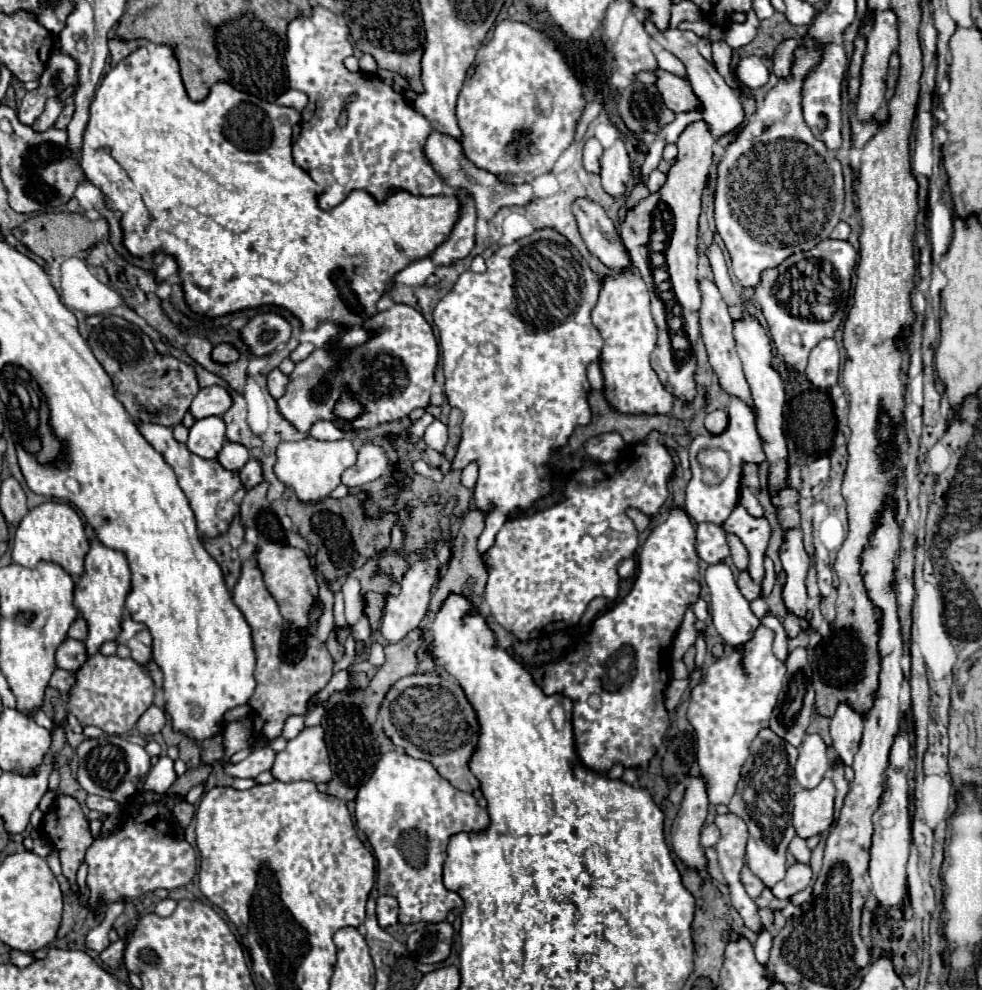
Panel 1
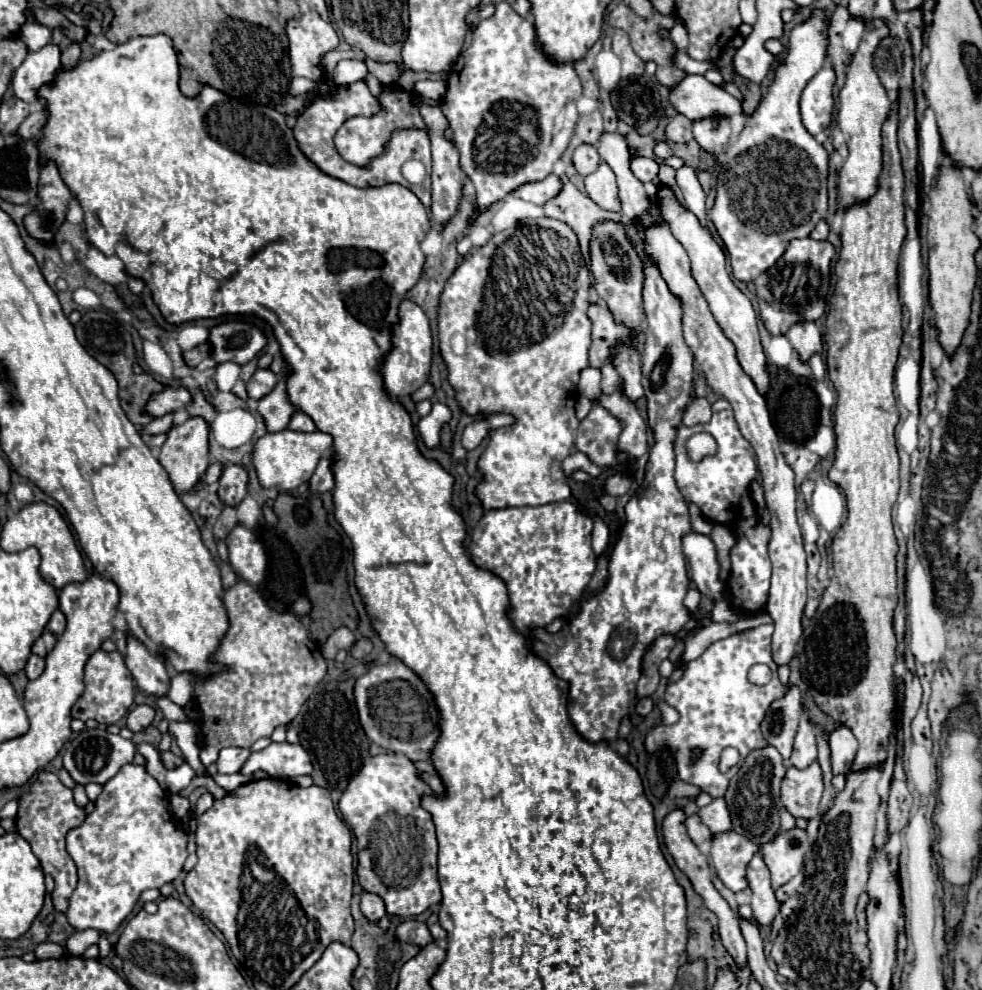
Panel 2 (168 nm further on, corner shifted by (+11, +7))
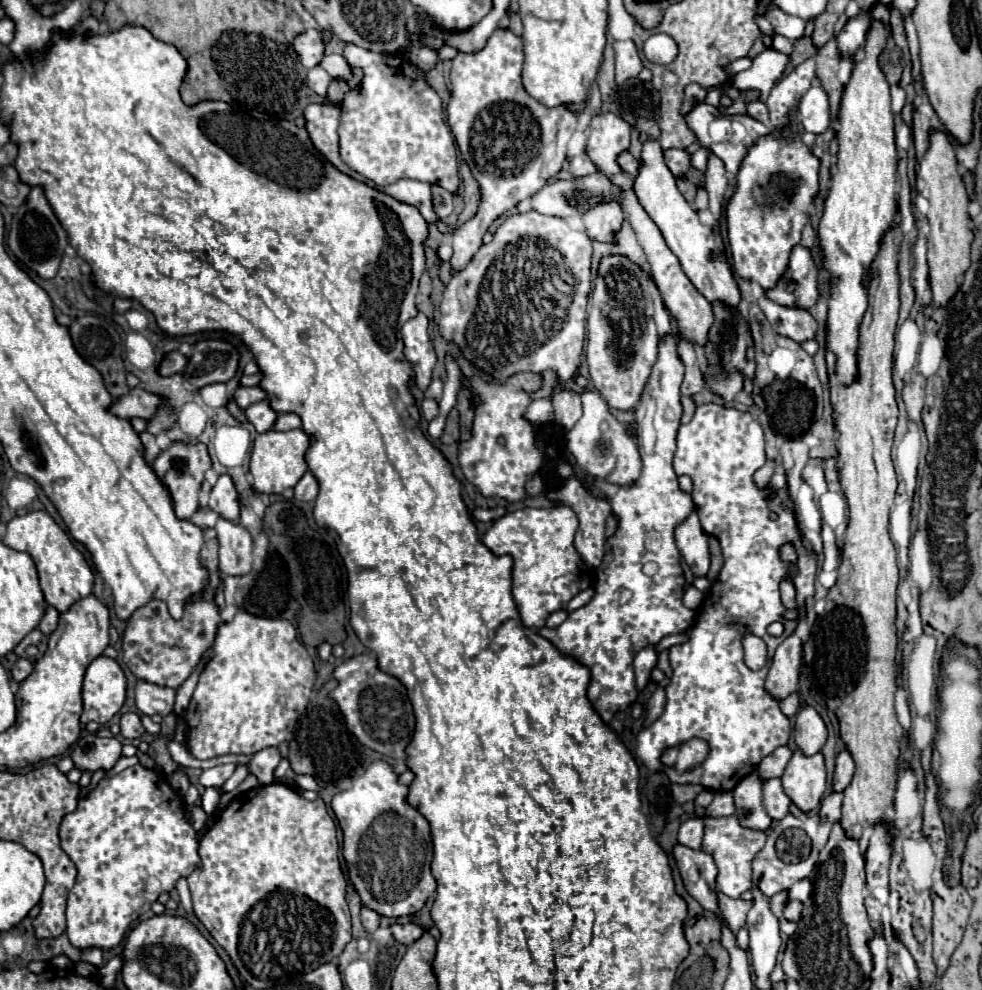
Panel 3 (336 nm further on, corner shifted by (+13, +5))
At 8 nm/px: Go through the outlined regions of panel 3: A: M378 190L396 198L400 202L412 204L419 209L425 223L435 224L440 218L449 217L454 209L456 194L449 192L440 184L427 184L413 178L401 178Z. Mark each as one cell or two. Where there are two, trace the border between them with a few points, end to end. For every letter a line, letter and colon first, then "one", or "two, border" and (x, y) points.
A: two, border (432, 185), (430, 187), (432, 207), (438, 217)

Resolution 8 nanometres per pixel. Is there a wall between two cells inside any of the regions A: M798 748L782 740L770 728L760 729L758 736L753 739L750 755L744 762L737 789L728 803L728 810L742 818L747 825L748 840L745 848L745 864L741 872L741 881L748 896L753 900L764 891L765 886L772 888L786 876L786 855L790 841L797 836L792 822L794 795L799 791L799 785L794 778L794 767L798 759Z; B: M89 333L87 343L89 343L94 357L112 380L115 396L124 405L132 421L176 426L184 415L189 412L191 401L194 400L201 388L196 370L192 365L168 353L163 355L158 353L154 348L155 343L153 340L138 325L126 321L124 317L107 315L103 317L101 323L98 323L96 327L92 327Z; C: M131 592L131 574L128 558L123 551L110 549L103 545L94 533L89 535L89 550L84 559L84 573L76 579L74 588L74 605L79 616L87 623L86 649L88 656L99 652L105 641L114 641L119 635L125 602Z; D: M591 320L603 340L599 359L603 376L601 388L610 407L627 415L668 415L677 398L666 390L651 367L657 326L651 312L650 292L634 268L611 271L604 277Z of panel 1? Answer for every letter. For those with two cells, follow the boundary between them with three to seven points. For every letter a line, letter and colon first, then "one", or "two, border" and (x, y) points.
A: two, border (745, 864), (755, 875), (765, 885)
B: one
C: one
D: one

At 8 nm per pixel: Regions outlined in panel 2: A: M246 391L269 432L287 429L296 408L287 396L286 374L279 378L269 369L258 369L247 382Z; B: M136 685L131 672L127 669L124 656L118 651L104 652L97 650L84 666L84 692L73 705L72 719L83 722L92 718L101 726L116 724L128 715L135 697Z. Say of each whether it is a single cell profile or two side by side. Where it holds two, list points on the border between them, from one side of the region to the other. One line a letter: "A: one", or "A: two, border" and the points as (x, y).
A: two, border (279, 378), (274, 387), (255, 402)
B: one

